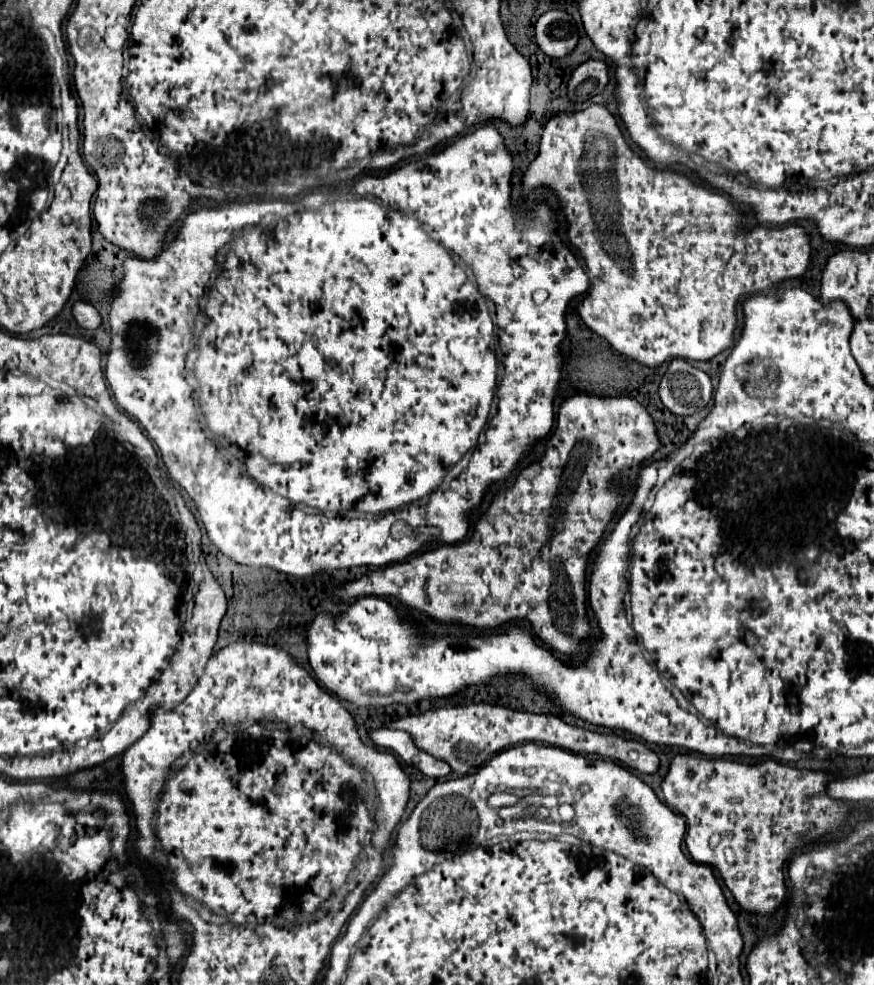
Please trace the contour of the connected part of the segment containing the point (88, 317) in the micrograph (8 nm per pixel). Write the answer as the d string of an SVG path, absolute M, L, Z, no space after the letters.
M76 301L72 305L72 315L82 329L98 329L100 321L102 321L100 313L86 301Z

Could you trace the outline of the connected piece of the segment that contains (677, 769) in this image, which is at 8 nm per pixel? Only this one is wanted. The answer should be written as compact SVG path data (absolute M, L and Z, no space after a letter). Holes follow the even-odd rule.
M676 755L676 757L672 759L672 763L670 763L668 775L666 775L664 781L662 781L662 793L664 793L666 805L686 817L686 847L688 847L692 859L694 859L696 863L704 863L704 865L710 865L710 867L718 869L720 875L722 875L722 879L724 879L724 885L732 891L734 899L736 899L746 911L770 915L770 913L774 913L774 911L782 905L782 901L786 899L784 871L782 871L782 867L784 867L784 863L790 859L790 855L796 853L796 851L802 851L802 849L806 849L806 847L816 845L822 835L826 835L826 833L830 833L830 831L836 831L836 829L842 825L842 821L846 819L846 815L848 815L848 805L846 805L844 801L832 801L832 799L826 795L826 785L828 785L828 781L830 781L830 777L828 777L826 773L822 773L822 771L800 771L800 769L792 769L792 767L788 767L788 765L776 763L776 761L772 761L772 759L762 761L762 763L758 763L758 765L748 765L748 763L740 763L740 761L732 761L732 759L706 759L706 757L698 757L698 755ZM740 827L746 829L746 831L744 831L746 835L742 835ZM728 851L732 851L732 855L734 855L732 859L728 857Z

